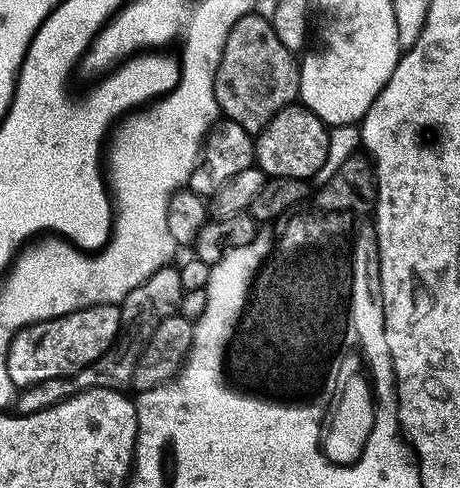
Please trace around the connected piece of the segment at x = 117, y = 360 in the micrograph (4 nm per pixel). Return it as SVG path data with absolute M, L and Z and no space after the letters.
M177 265L162 266L152 276L148 276L148 280L144 280L144 284L132 288L132 292L128 292L128 296L122 299L120 305L124 329L119 338L111 344L110 350L104 352L104 356L100 356L100 360L88 364L88 368L76 372L68 379L53 378L52 380L44 380L35 386L25 387L25 409L27 411L43 410L45 406L56 405L67 395L78 394L82 390L90 390L93 386L125 391L126 385L129 387L133 383L136 364L140 360L148 340L152 340L152 332L156 332L156 328L160 328L160 324L164 320L168 320L173 314L179 313L183 293Z

